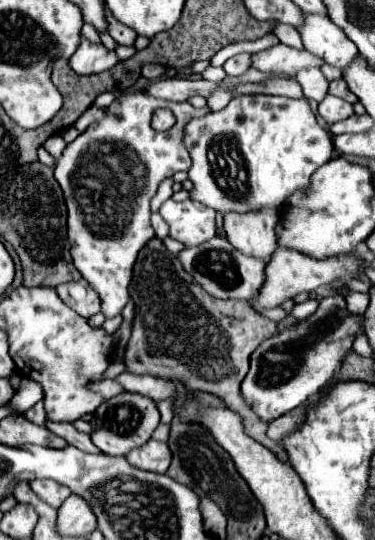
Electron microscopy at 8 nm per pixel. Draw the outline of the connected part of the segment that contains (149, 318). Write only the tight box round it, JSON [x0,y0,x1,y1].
[123,238,289,462]

